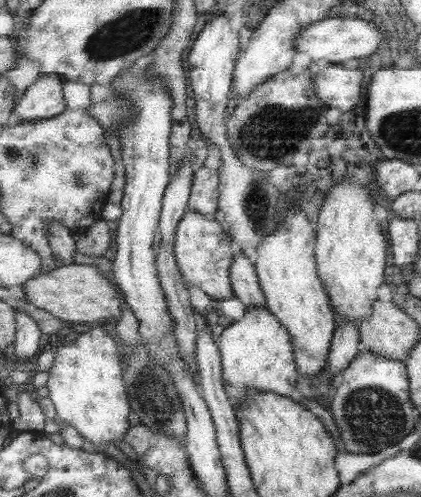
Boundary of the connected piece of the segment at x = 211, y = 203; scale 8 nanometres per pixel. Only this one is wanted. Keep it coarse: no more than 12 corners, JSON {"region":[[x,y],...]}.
{"region":[[193,172],[188,209],[206,217],[218,211],[219,176]]}

